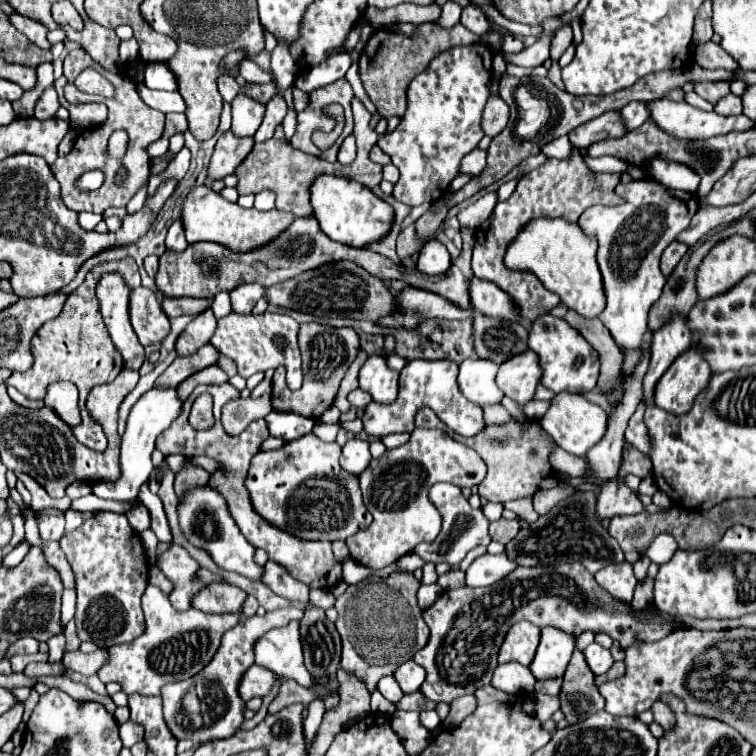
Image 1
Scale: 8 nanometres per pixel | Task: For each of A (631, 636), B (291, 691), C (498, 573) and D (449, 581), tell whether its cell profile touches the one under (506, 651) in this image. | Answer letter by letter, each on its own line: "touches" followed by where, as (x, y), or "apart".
A: touches (508, 630)
B: apart
C: apart
D: apart

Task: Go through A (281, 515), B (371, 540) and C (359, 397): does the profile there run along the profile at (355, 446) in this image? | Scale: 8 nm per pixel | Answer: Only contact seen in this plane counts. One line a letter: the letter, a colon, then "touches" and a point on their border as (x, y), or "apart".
A: touches (349, 472)
B: touches (365, 467)
C: apart

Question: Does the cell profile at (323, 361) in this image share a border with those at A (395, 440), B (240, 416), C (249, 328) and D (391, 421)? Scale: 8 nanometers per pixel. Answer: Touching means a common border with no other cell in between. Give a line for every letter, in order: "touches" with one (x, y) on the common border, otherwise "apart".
A: apart
B: touches (271, 402)
C: touches (301, 365)
D: apart

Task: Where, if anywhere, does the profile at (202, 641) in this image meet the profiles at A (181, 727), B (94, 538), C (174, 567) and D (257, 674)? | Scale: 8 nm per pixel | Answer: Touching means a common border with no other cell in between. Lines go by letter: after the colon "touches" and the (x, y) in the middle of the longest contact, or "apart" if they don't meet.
A: touches (205, 665)
B: touches (143, 620)
C: touches (175, 607)
D: apart

